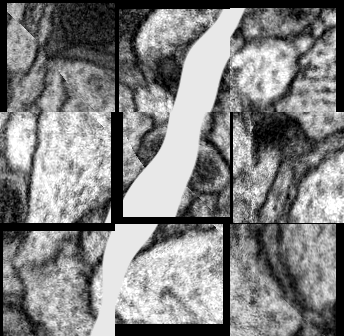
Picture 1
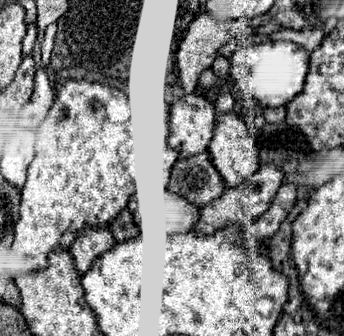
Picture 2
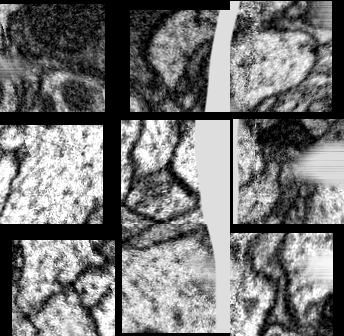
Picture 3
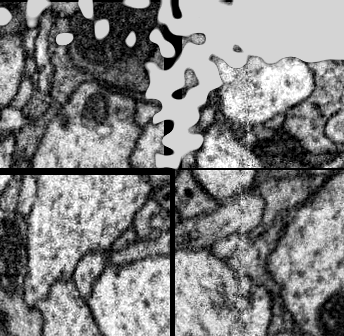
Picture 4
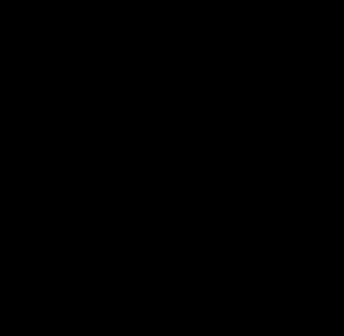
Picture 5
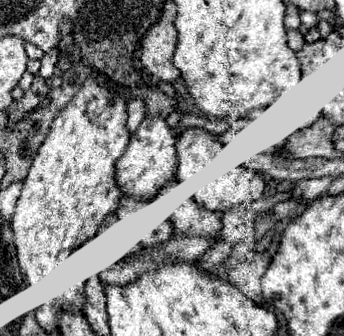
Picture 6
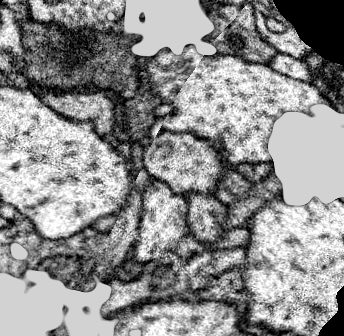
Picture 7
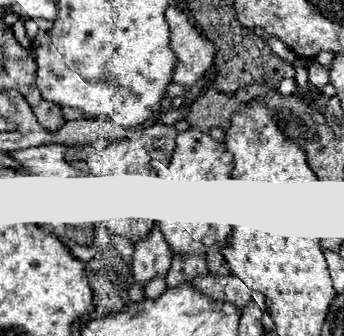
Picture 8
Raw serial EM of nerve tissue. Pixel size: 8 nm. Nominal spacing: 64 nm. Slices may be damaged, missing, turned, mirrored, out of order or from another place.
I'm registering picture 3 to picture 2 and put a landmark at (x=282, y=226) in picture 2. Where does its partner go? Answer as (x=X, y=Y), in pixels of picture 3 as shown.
(x=294, y=215)

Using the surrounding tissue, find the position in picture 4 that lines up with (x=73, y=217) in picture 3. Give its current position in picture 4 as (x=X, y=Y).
(x=116, y=216)

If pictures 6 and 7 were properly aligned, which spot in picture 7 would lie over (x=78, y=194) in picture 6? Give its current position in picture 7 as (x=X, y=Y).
(x=237, y=119)

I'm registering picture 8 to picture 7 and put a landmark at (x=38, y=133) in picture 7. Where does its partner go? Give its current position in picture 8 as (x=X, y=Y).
(x=135, y=20)

